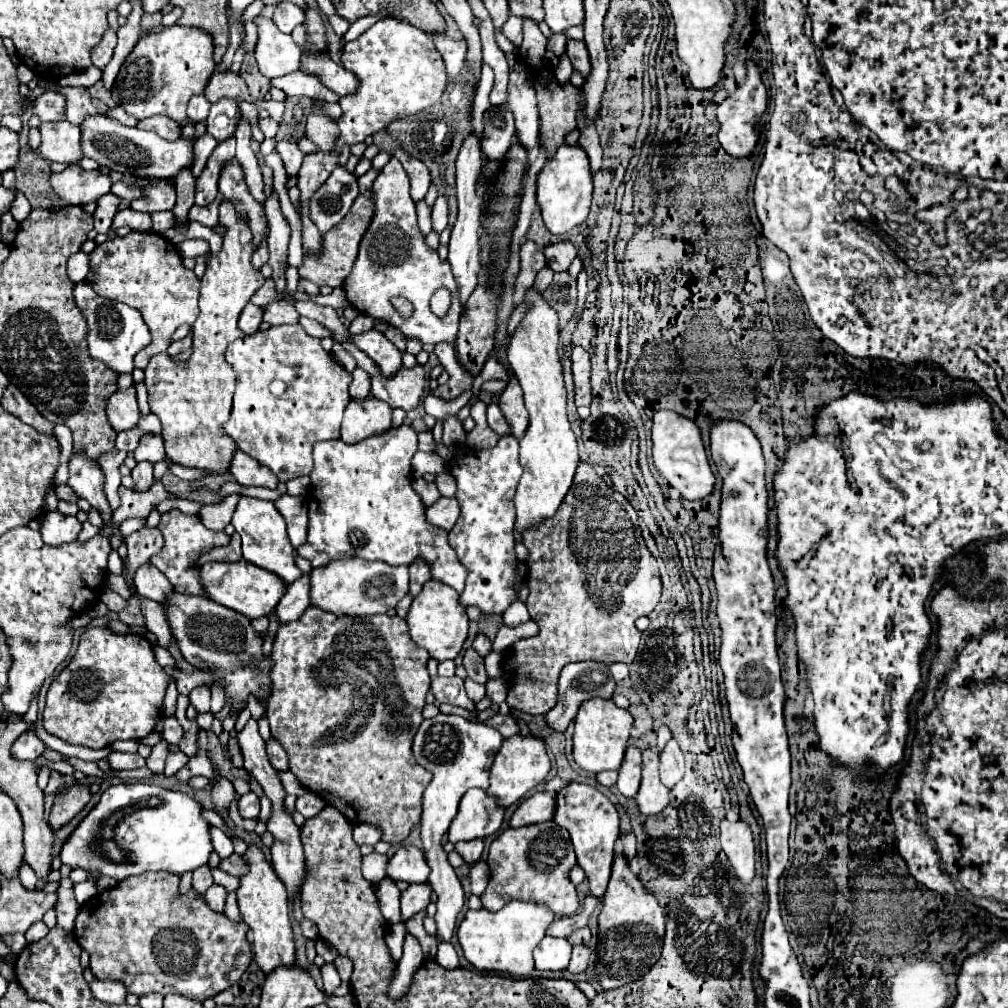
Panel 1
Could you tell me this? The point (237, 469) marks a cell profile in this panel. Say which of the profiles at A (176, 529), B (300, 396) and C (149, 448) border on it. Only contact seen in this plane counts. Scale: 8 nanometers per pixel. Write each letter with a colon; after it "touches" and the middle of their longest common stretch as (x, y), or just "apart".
A: apart
B: touches (259, 463)
C: apart

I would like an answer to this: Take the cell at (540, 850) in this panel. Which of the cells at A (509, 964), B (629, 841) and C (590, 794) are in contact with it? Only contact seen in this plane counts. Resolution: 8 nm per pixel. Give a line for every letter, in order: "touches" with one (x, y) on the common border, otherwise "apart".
A: touches (523, 900)
B: apart
C: touches (569, 837)

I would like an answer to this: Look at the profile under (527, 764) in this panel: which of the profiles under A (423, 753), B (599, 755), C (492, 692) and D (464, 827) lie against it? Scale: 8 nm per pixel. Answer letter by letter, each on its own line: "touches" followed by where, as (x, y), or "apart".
A: touches (492, 763)
B: apart
C: apart
D: touches (494, 796)

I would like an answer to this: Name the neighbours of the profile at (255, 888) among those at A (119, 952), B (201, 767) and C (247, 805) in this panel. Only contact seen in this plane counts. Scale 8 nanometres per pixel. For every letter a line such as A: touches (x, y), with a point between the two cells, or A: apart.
A: touches (251, 950)
B: apart
C: apart

